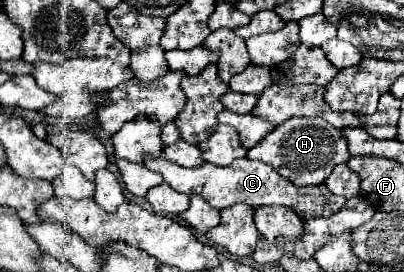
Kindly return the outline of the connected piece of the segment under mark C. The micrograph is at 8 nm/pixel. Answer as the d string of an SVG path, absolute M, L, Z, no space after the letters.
M147 158L145 166L149 170L159 172L163 176L163 180L173 190L187 194L187 196L199 194L211 206L215 206L219 210L239 204L239 202L249 204L249 206L281 204L281 206L291 208L299 218L309 220L309 218L327 218L327 216L339 212L343 208L343 204L347 202L347 198L341 198L341 196L335 196L333 192L329 192L325 184L297 188L291 182L285 182L285 178L281 178L277 174L277 170L273 170L273 166L265 166L265 162L257 162L257 160L249 160L249 158L241 158L227 168L213 166L213 164L203 164L201 168L183 168L183 166L169 162L167 158Z

